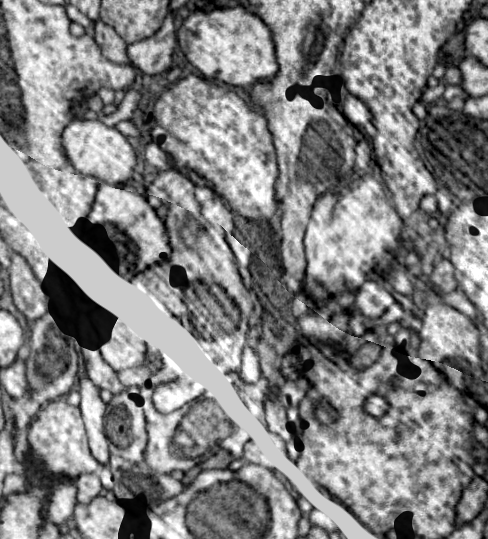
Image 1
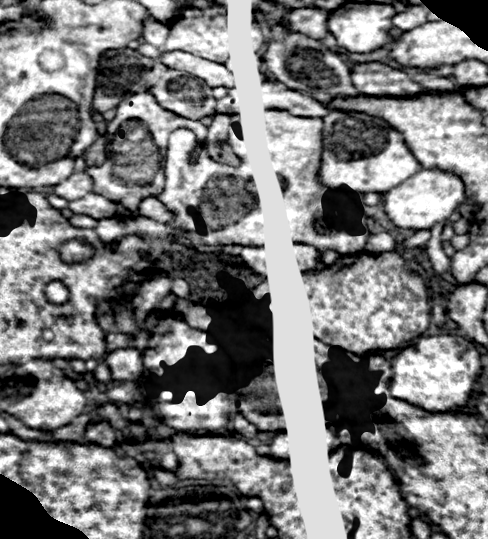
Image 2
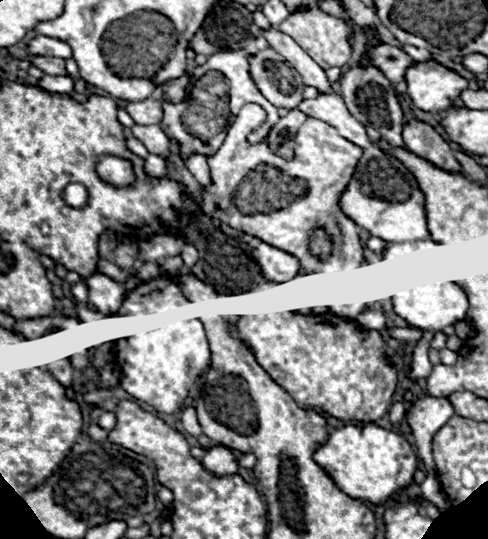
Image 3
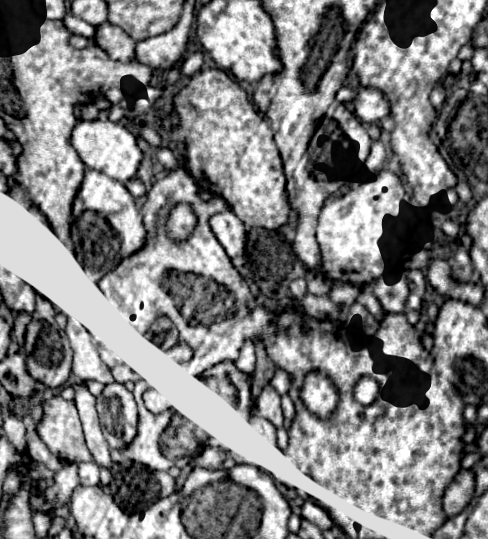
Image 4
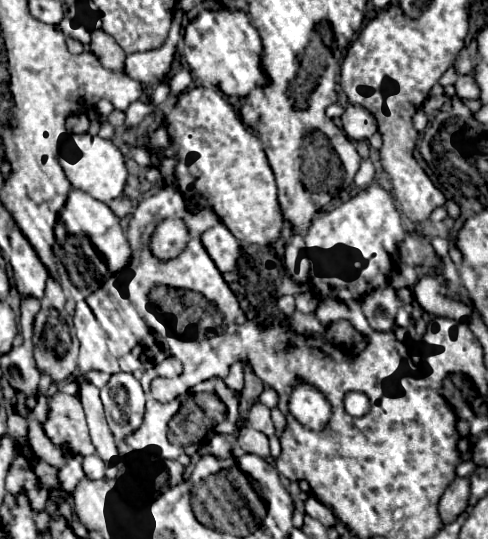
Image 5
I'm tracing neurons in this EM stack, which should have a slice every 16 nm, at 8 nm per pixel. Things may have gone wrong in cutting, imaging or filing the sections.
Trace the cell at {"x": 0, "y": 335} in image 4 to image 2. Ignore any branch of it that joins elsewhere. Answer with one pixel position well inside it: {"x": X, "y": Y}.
{"x": 360, "y": 27}

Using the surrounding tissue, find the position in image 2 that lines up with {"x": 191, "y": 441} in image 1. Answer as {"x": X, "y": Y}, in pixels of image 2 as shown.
{"x": 131, "y": 141}

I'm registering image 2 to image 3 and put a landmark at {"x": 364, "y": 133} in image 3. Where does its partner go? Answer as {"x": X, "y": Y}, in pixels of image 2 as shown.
{"x": 316, "y": 102}

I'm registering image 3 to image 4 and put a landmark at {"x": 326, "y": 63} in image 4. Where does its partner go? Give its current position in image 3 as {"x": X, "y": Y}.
{"x": 280, "y": 481}

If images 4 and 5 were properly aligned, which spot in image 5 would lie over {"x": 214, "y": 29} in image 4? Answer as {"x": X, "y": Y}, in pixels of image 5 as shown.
{"x": 201, "y": 48}

